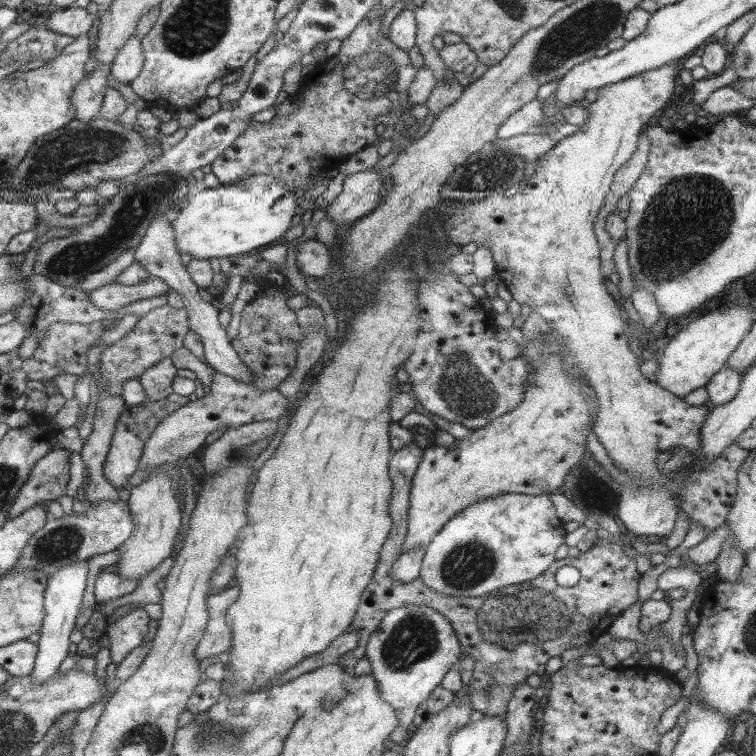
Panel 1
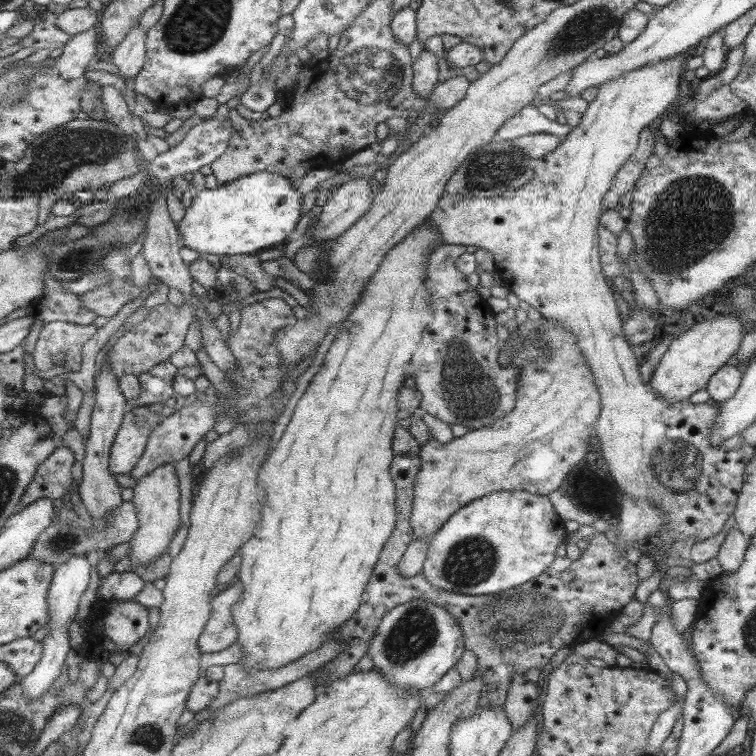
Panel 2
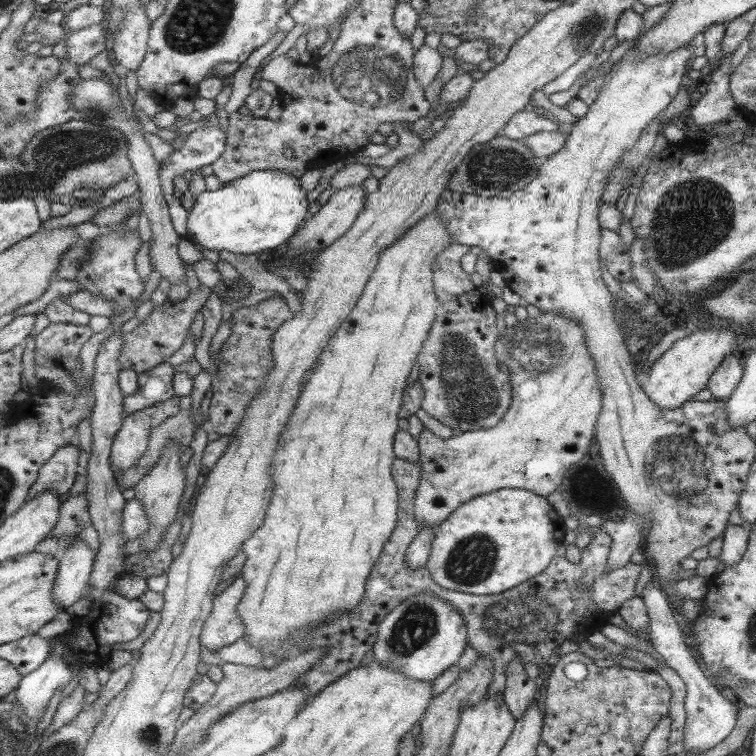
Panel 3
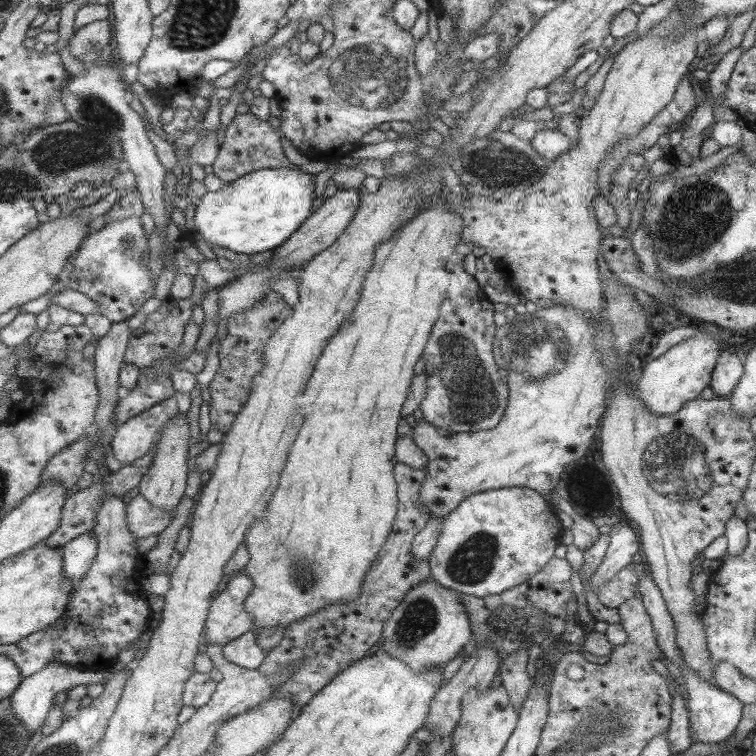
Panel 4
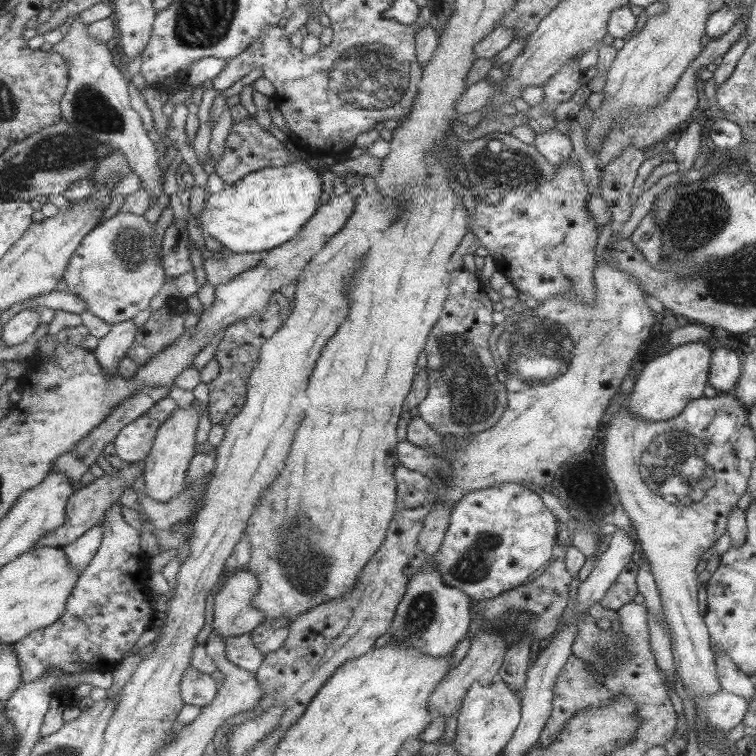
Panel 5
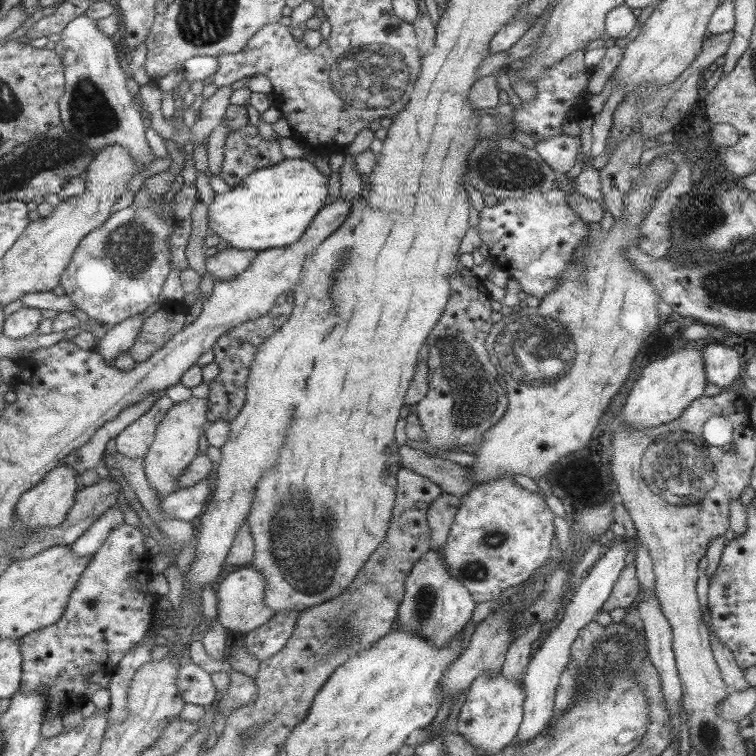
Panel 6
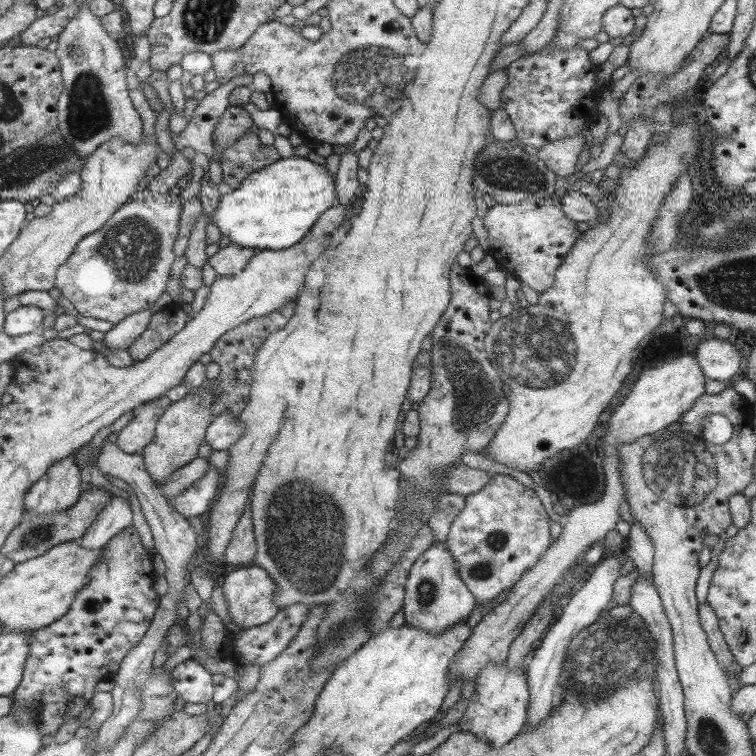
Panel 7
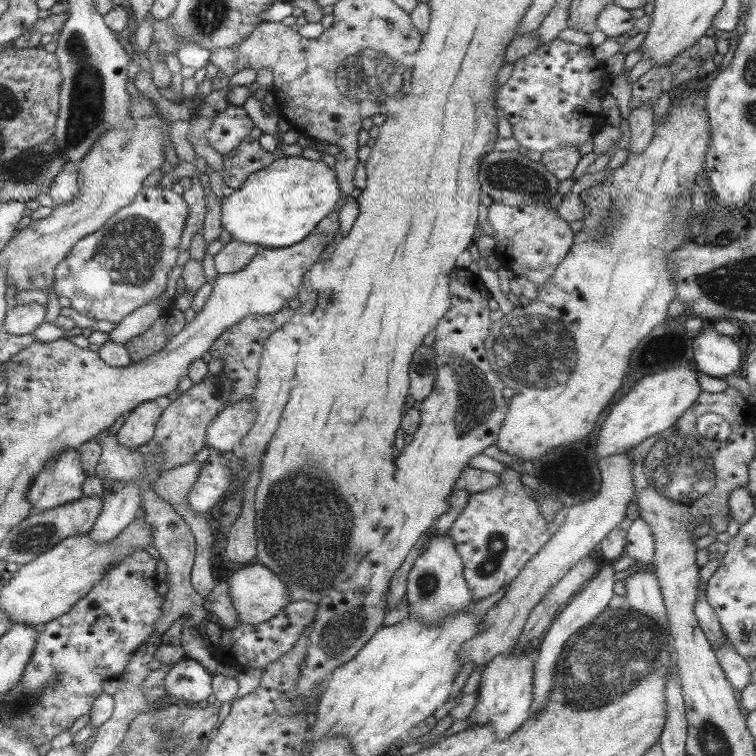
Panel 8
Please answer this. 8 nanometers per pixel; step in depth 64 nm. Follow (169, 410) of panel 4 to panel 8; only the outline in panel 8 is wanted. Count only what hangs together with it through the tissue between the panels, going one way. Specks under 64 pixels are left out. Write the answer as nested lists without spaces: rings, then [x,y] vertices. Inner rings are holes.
[[[157,397],[135,406],[127,413],[127,418],[116,432],[119,444],[135,449],[136,446],[149,442],[154,436],[162,410],[169,404],[170,400],[167,397]]]

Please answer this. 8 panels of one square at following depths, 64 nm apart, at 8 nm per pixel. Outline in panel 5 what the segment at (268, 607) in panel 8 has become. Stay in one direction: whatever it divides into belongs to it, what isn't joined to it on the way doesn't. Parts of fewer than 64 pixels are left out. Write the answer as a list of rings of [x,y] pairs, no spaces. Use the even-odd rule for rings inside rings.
[[[247,570],[226,575],[225,582],[214,594],[211,633],[226,636],[248,634],[263,620],[258,608],[251,608],[251,601],[259,590],[258,580]]]

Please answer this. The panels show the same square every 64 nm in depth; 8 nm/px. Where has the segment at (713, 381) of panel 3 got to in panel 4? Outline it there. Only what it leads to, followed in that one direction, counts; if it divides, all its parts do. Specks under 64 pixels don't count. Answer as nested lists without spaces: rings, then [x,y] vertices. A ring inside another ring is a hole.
[[[719,351],[708,387],[717,397],[727,396],[729,392],[733,392],[731,388],[738,384],[737,380],[742,376],[742,372],[743,364],[737,360],[734,352],[729,354],[729,352]]]

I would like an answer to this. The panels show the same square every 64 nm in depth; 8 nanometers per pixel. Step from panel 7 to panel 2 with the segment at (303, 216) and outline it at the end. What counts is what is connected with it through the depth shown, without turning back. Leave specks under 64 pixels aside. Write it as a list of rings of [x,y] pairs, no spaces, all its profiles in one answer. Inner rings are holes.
[[[259,171],[218,185],[214,190],[205,189],[197,192],[191,199],[189,207],[185,208],[177,230],[182,236],[184,246],[195,250],[198,255],[211,254],[220,257],[253,255],[257,250],[273,248],[275,244],[283,242],[287,234],[293,232],[299,216],[301,216],[301,196],[293,188],[291,181],[283,175]]]

